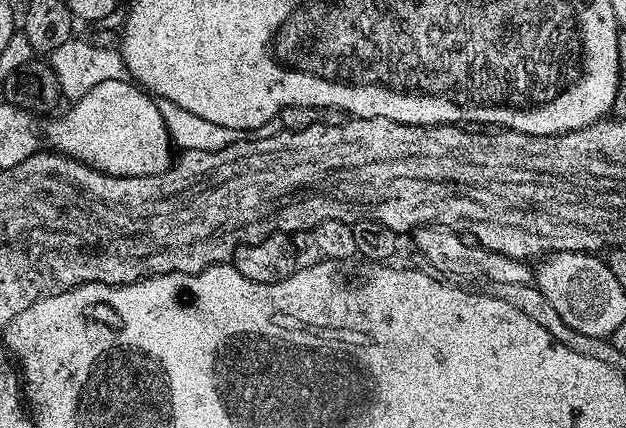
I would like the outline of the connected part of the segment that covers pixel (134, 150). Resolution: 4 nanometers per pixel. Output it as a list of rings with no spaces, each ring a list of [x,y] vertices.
[[[105,79],[105,83],[97,83],[97,87],[85,91],[85,95],[74,98],[70,105],[63,117],[53,118],[45,127],[46,146],[50,150],[75,161],[84,161],[86,165],[114,177],[157,175],[173,164],[173,144],[159,110],[159,101],[138,84],[127,79]]]

